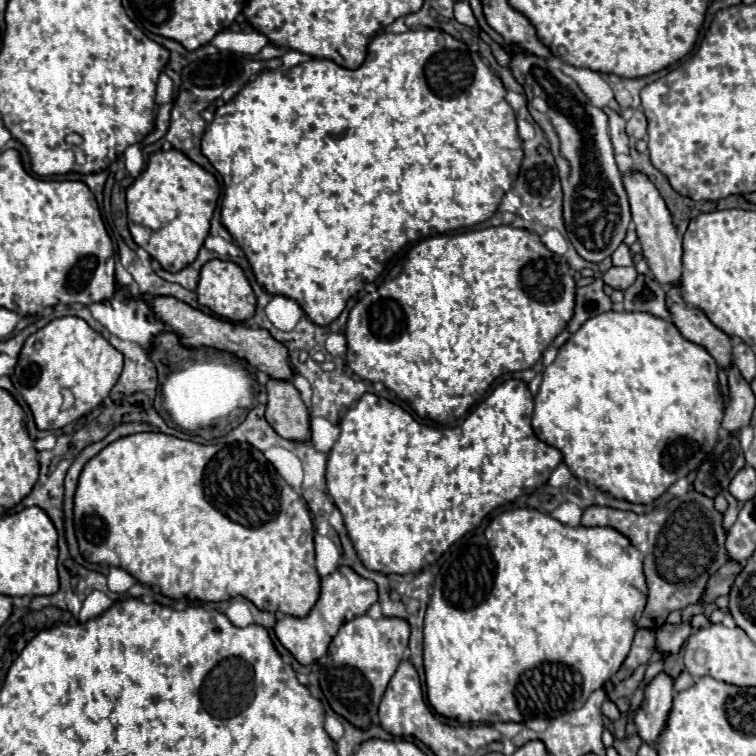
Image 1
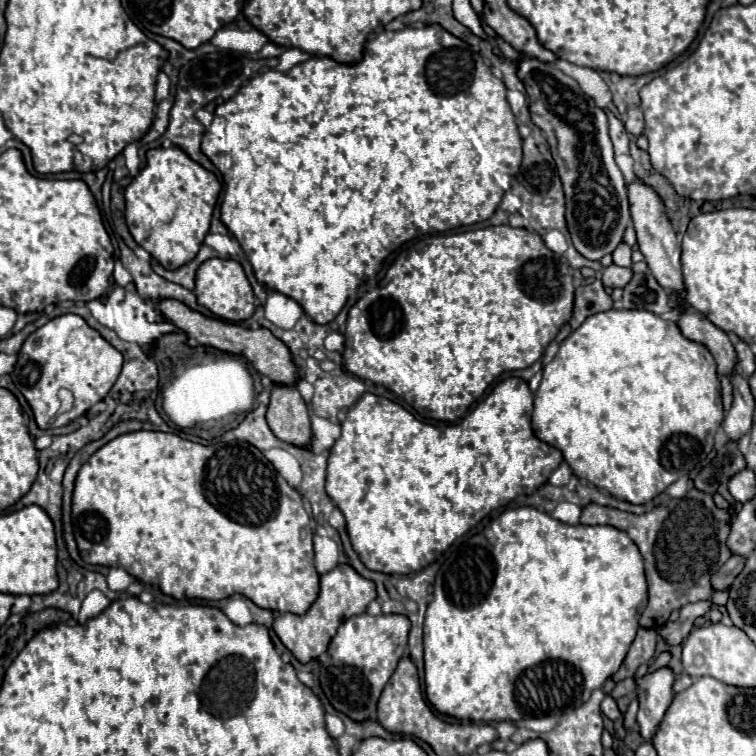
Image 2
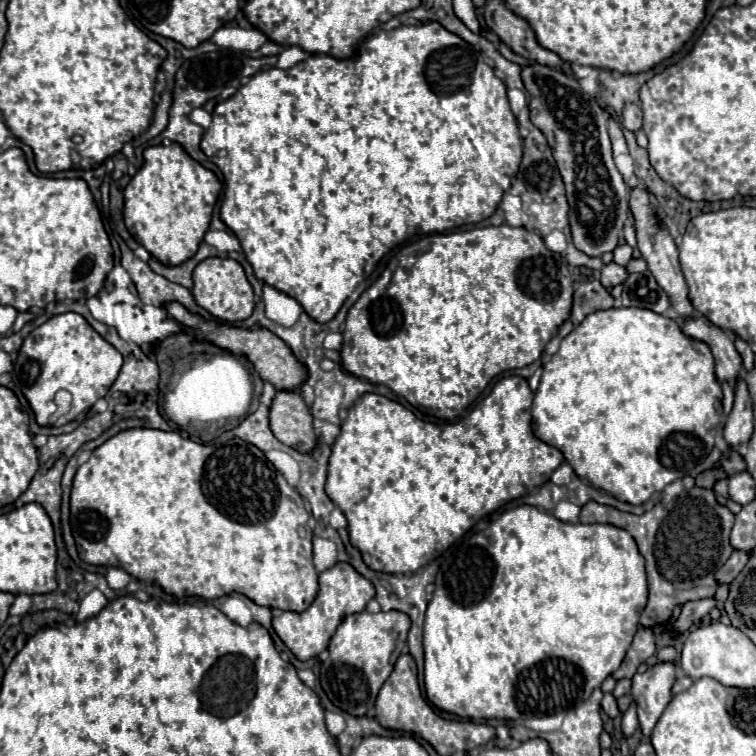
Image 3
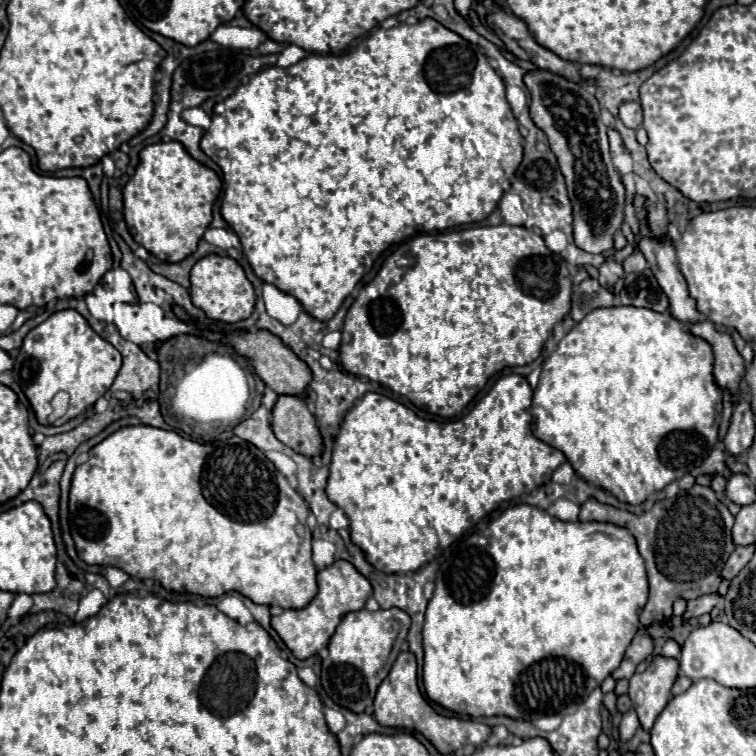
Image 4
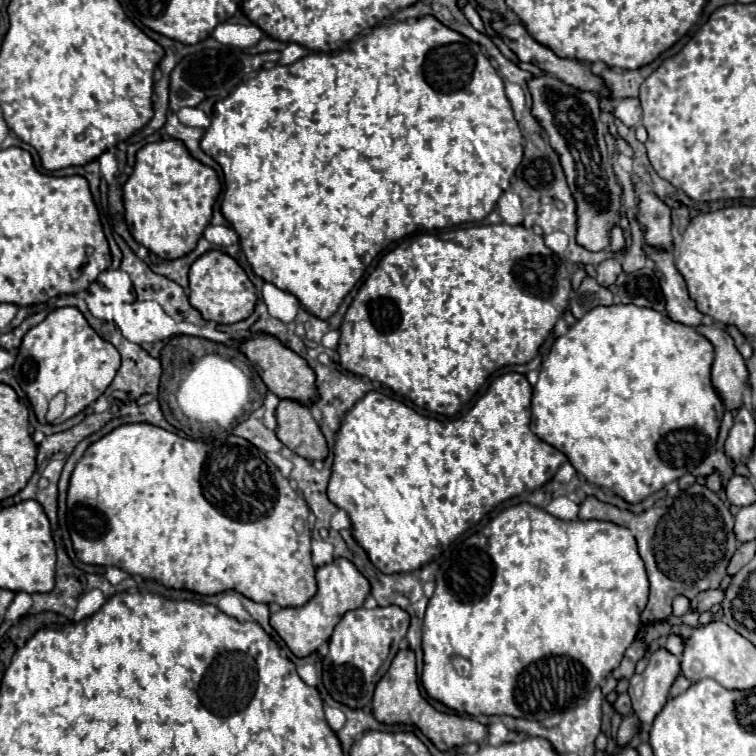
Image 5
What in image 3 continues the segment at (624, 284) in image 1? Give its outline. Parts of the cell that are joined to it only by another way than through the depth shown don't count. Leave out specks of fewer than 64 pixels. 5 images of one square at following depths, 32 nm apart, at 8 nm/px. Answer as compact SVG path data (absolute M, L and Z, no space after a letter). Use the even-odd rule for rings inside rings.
M610 262L610 264L606 264L606 266L602 268L602 278L600 278L600 282L602 282L604 288L612 288L612 286L624 284L626 280L628 280L628 270L626 270L624 266L618 266L618 264Z

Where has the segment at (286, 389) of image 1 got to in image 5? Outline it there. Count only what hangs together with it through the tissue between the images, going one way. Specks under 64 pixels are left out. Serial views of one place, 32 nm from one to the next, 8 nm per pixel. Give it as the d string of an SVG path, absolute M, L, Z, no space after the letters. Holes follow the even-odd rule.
M280 400L276 408L276 436L284 446L306 460L324 460L328 454L320 426L308 406L298 400Z

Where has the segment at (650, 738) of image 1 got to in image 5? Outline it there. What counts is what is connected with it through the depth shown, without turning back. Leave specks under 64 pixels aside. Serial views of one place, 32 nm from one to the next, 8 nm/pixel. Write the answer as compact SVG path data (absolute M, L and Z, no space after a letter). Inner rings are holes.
M666 650L650 654L648 666L642 674L630 678L628 694L632 698L632 708L640 718L642 726L650 726L656 714L664 708L670 698L670 688L680 674L680 660Z

